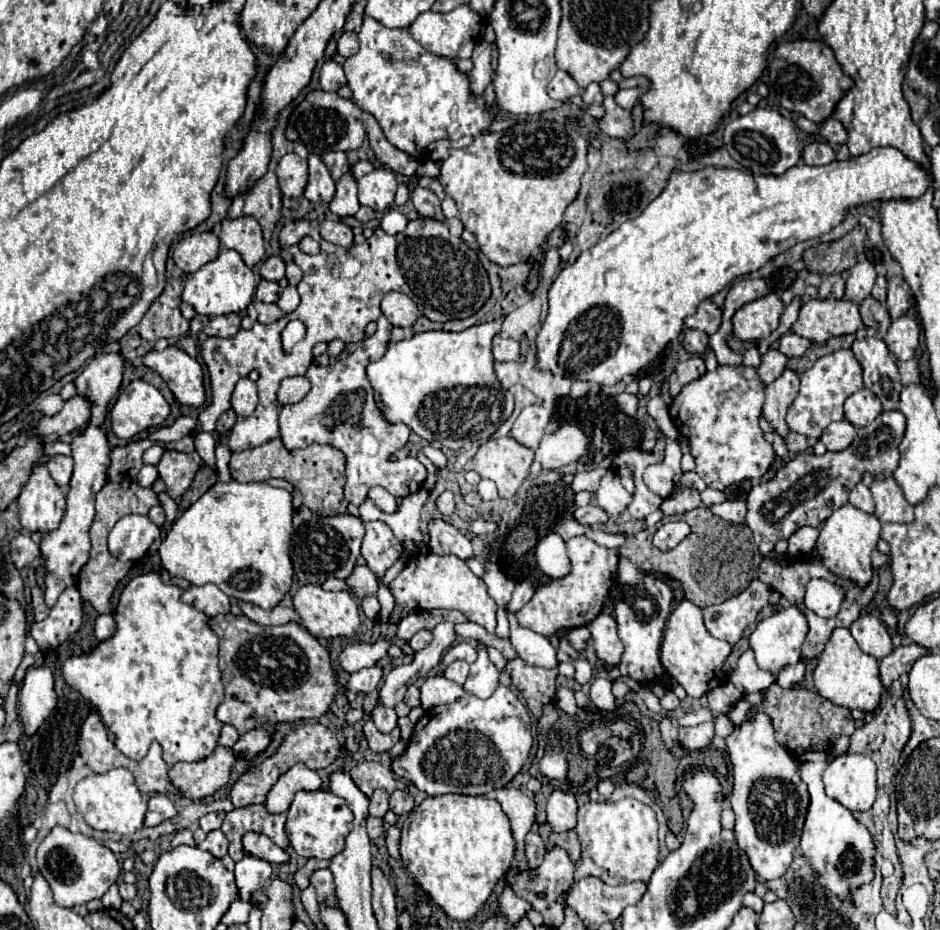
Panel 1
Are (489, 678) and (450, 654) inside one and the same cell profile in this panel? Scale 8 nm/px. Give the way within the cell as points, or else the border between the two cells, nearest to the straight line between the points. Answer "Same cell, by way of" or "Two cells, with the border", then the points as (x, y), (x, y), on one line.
Two cells, with the border (470, 664), (474, 663), (477, 660), (477, 648), (475, 641)

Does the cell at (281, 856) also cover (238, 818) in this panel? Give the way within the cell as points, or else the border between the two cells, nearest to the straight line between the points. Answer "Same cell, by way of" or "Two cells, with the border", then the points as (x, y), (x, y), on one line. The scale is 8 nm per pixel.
Two cells, with the border (246, 854), (242, 838), (245, 836), (245, 833), (250, 832), (266, 835), (275, 845), (286, 849)

